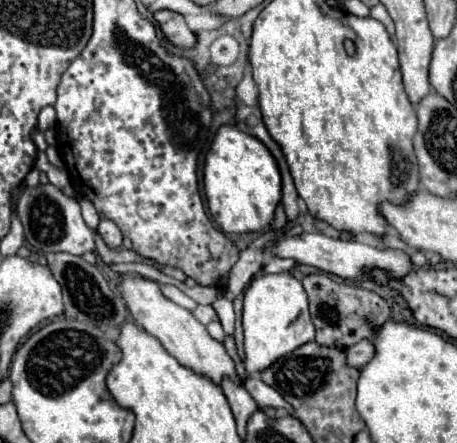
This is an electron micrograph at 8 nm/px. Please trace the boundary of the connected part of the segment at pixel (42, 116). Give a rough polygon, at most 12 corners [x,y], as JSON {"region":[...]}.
{"region":[[47,106],[39,112],[41,132],[55,124],[55,110]]}

